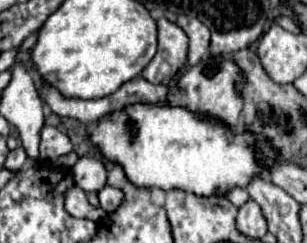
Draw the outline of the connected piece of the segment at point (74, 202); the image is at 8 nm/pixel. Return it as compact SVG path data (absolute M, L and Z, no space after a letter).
M72 187L66 195L66 211L72 217L82 217L82 219L92 219L98 221L104 217L104 211L100 207L92 207L86 199L86 193L80 191L80 187Z

